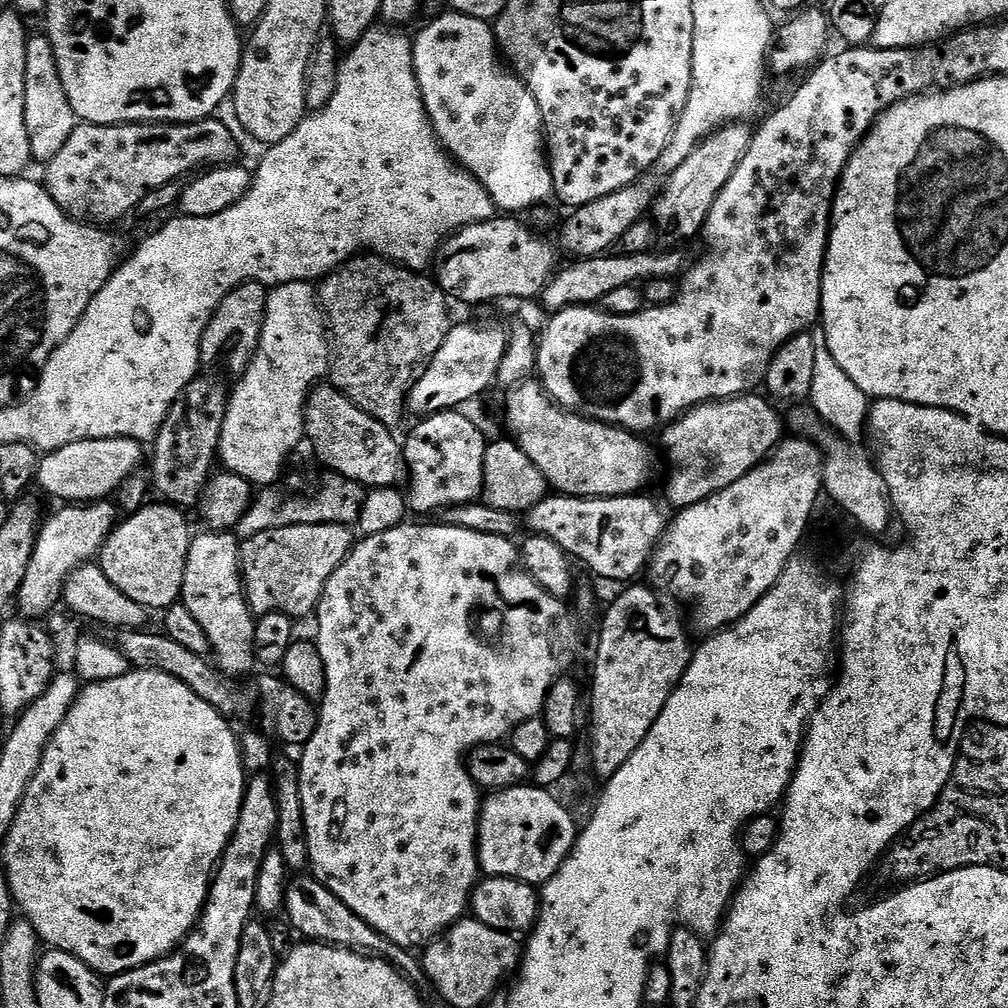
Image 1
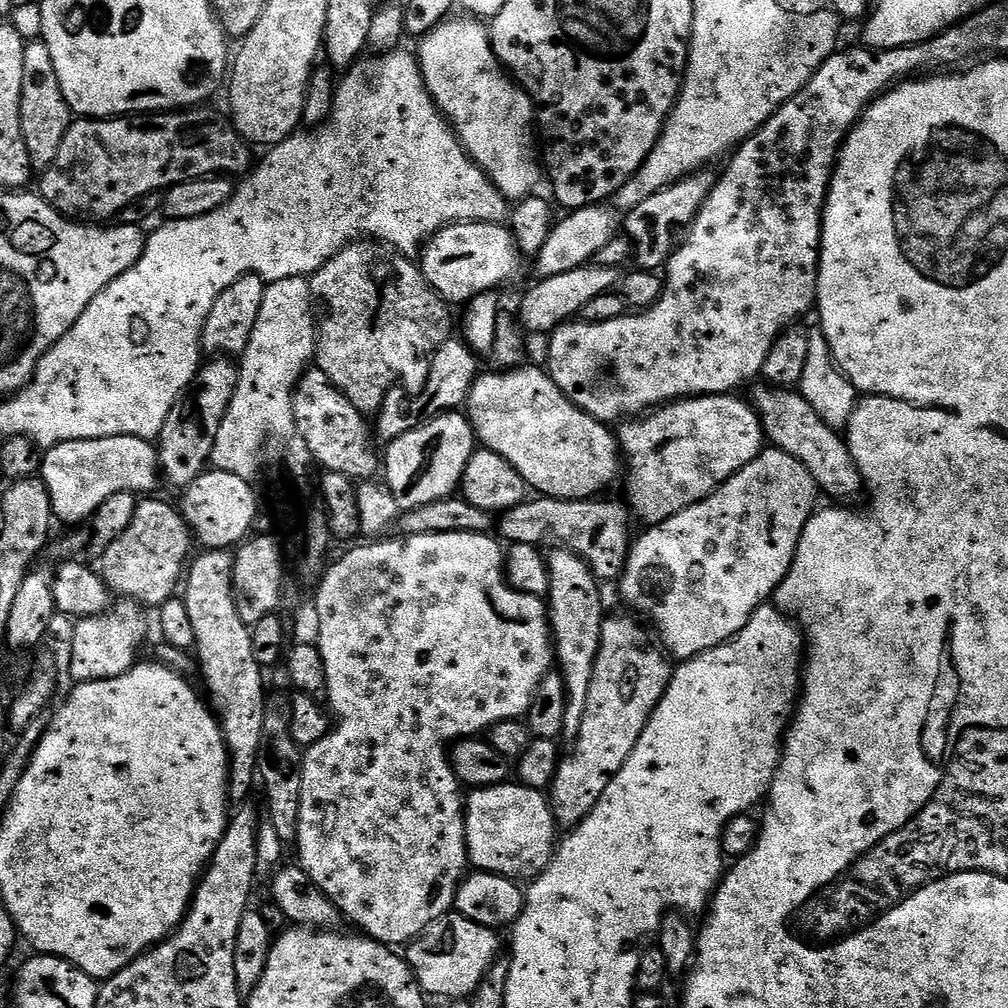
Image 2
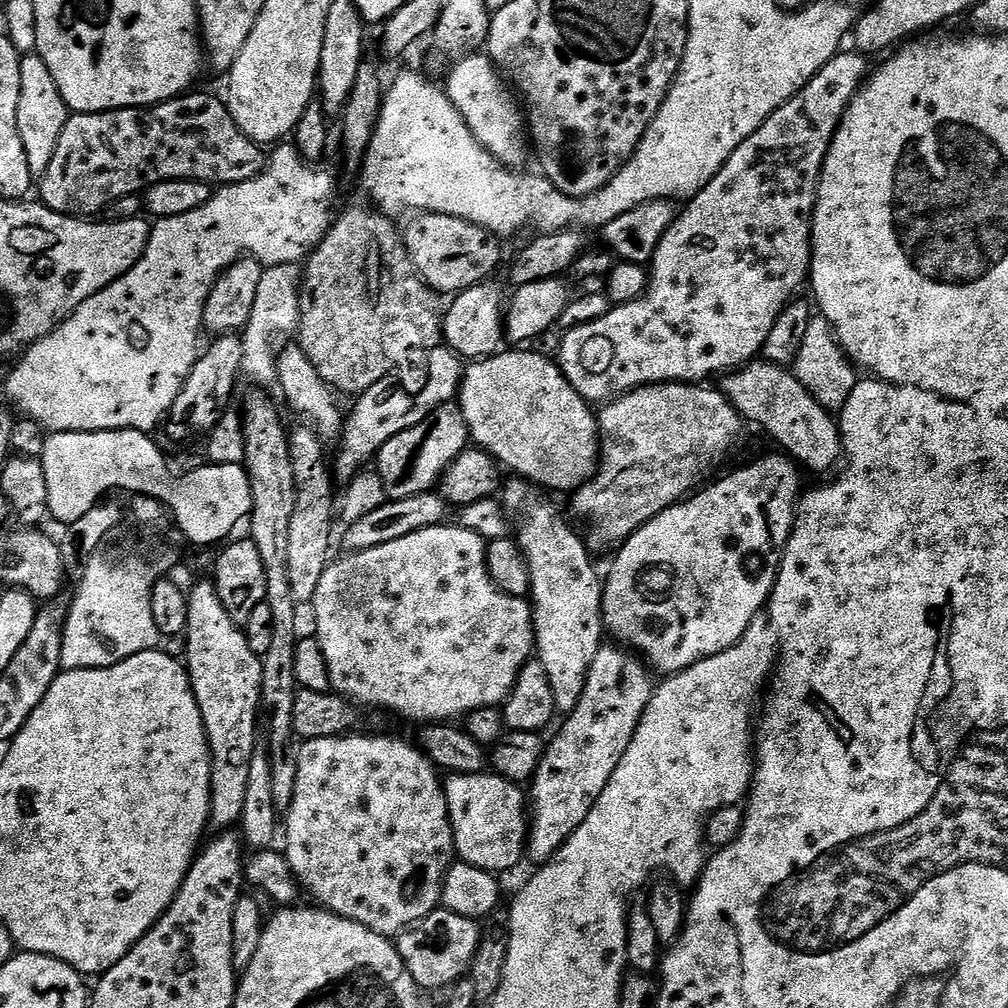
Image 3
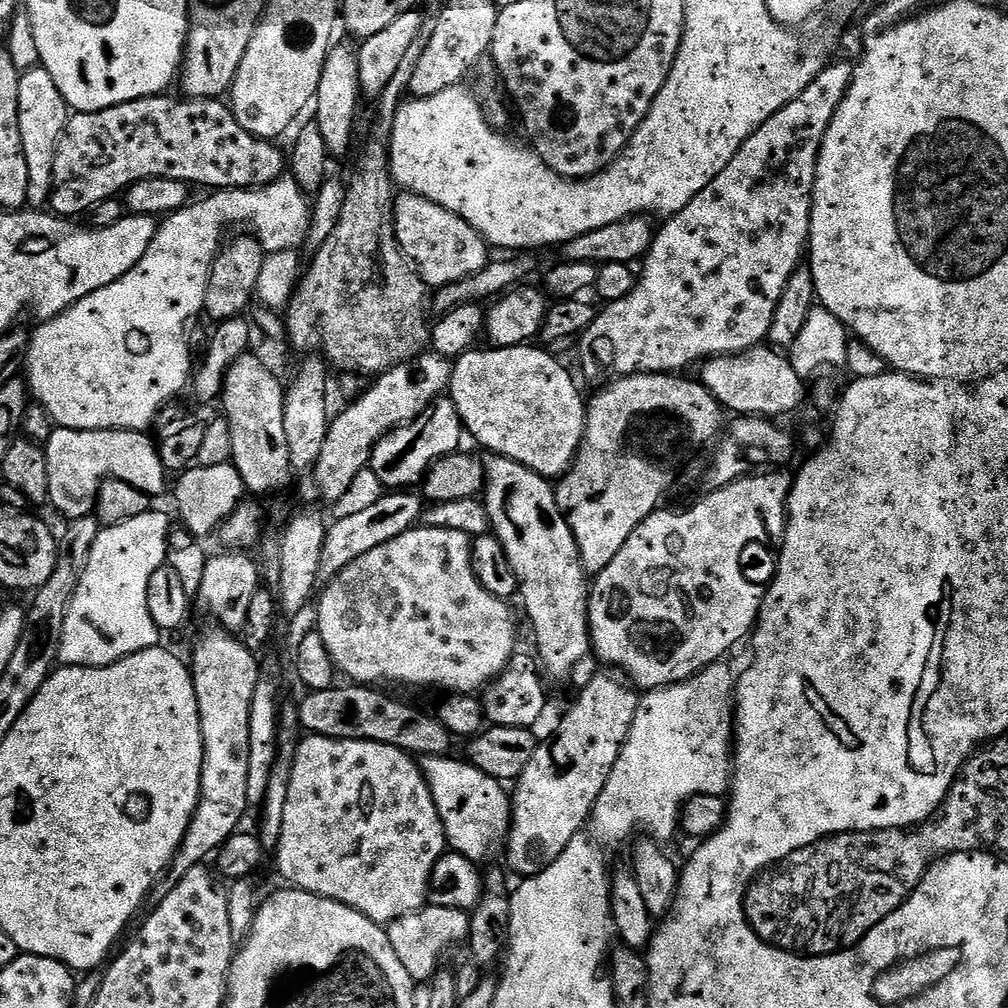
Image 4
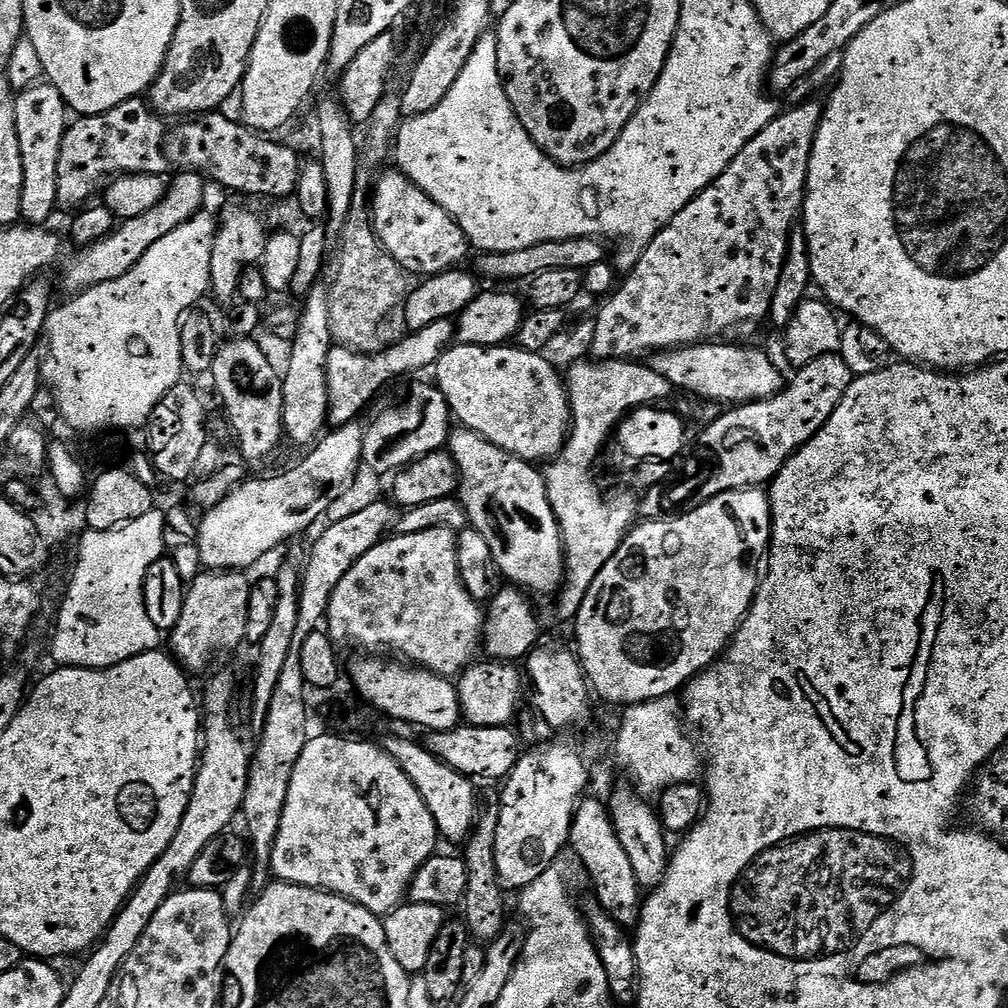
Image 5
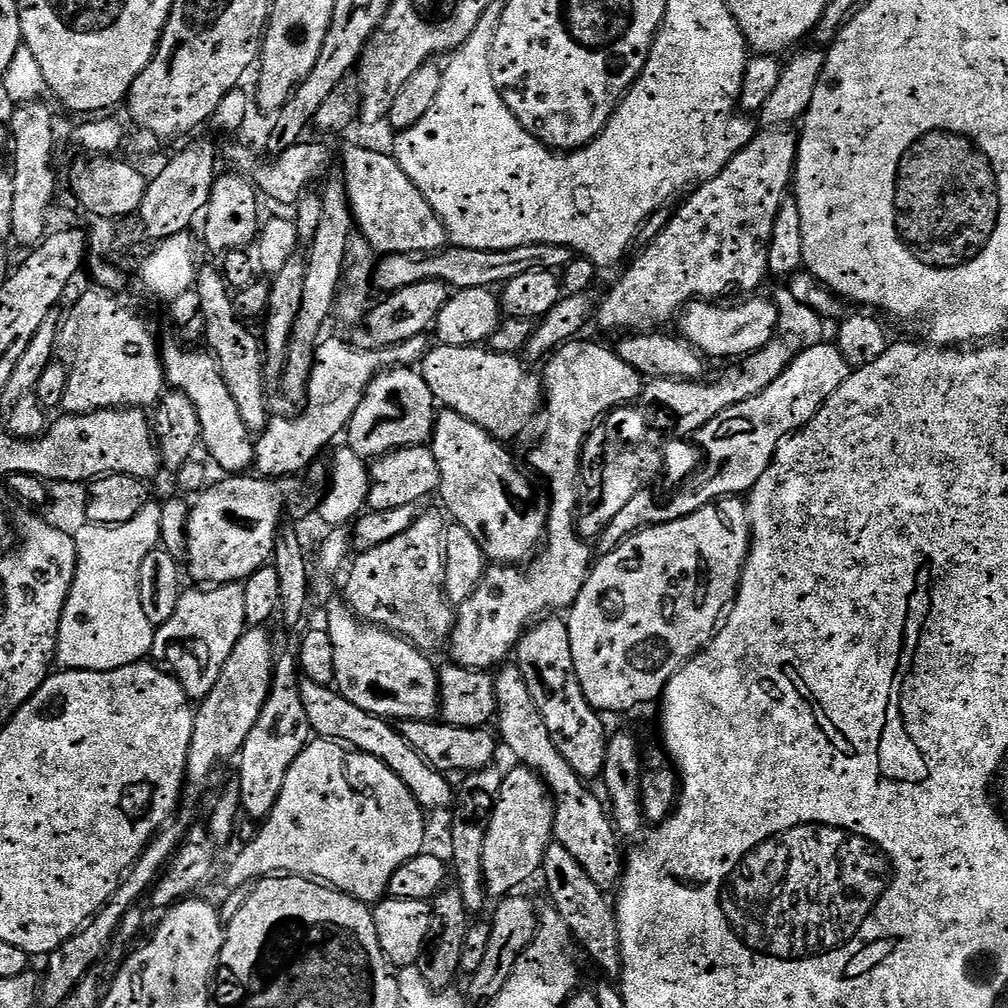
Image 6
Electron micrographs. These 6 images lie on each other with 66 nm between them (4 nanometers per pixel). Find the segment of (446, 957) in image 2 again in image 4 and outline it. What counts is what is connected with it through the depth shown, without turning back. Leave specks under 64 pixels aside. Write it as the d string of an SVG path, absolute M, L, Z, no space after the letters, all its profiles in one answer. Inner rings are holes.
M425 906L420 911L406 914L393 924L387 925L390 946L394 946L394 954L398 954L406 974L410 974L410 978L417 982L431 981L432 977L441 971L440 959L455 944L463 945L467 941L468 918L469 913L462 909Z

